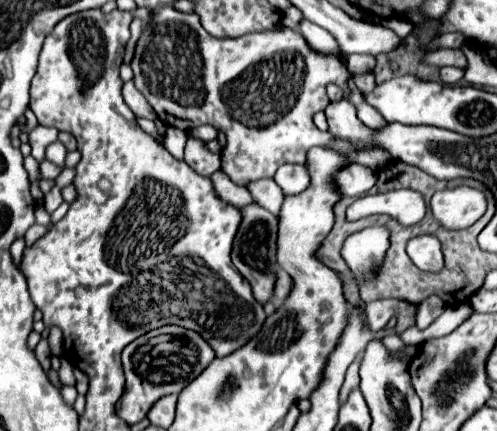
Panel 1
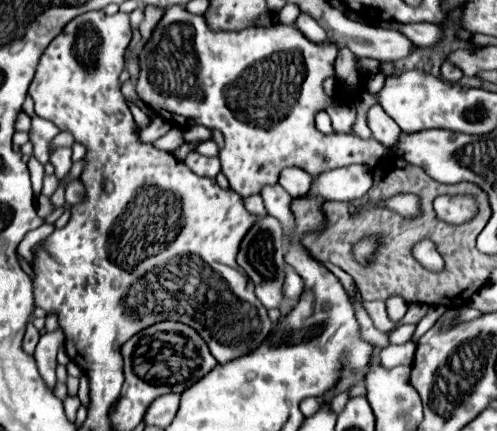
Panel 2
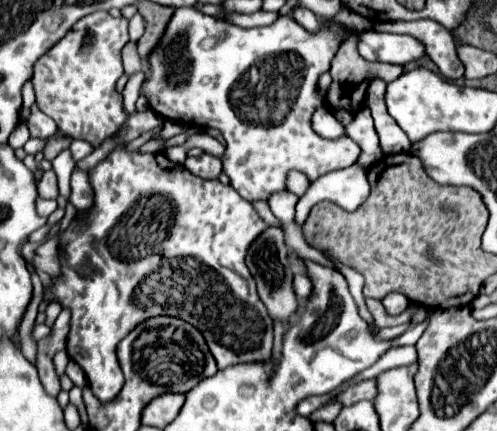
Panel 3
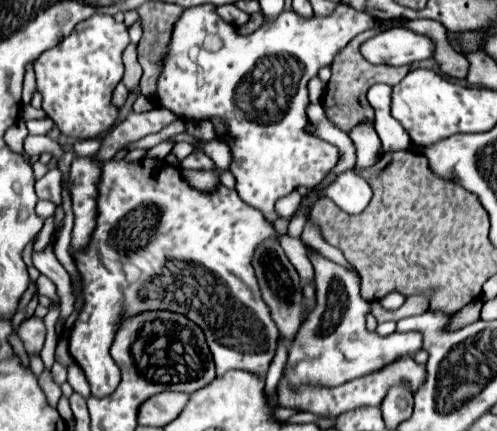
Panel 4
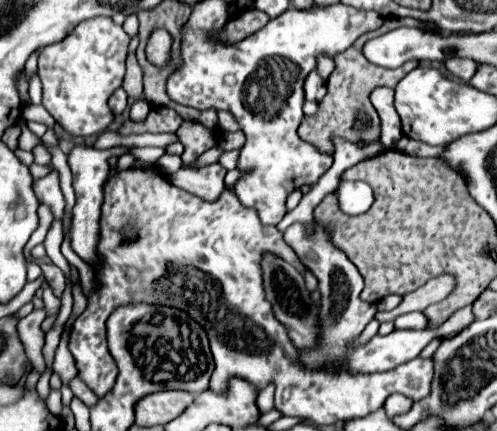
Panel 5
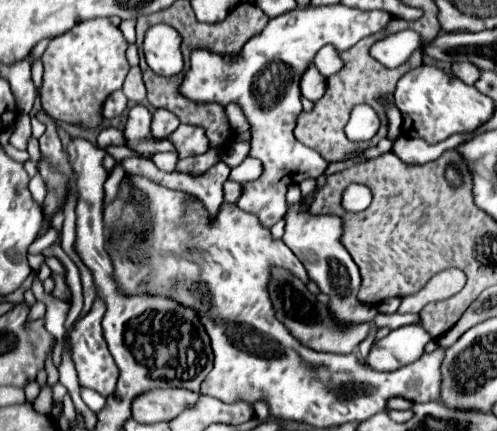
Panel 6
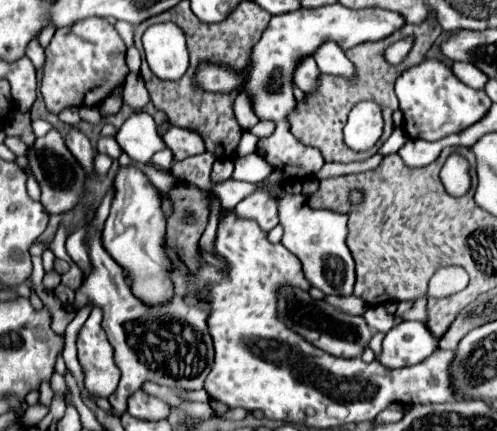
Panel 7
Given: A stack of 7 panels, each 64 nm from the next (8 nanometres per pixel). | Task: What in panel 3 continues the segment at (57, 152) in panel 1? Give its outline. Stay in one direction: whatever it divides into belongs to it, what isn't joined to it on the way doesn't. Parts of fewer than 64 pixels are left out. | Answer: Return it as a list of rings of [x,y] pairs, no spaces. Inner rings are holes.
[[[62,150],[54,160],[52,166],[56,170],[58,176],[58,184],[60,184],[60,196],[64,196],[66,200],[70,198],[70,174],[74,168],[74,160],[70,156],[70,150]]]

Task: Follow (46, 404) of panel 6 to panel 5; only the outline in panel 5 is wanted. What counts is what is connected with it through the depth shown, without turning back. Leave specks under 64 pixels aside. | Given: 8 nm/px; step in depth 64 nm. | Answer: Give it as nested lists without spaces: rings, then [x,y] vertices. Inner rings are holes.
[[[46,367],[44,374],[40,376],[36,386],[38,396],[42,398],[42,402],[46,402],[48,394],[50,394],[50,384],[48,384],[48,380],[50,380],[51,374],[52,374],[52,369]]]

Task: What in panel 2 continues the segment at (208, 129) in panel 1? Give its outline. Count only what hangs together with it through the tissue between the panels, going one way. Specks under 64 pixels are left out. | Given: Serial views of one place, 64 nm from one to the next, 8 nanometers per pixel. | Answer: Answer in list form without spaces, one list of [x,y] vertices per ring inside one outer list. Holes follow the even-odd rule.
[[[192,126],[188,130],[182,130],[182,136],[184,136],[184,142],[202,142],[202,140],[210,140],[212,132],[204,126]]]

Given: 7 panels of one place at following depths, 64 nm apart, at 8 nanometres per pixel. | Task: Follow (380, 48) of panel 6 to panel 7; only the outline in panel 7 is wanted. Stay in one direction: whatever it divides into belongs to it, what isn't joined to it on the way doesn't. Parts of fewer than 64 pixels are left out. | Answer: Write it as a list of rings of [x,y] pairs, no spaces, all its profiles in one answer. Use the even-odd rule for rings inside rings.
[[[400,40],[400,42],[394,42],[388,50],[386,50],[386,60],[390,64],[398,64],[400,60],[404,60],[404,56],[408,54],[408,50],[412,48],[412,40]]]

